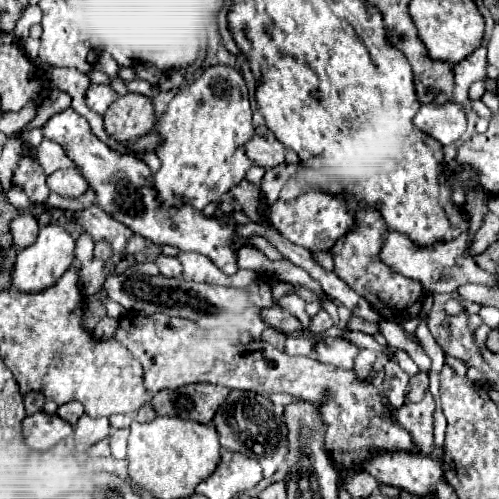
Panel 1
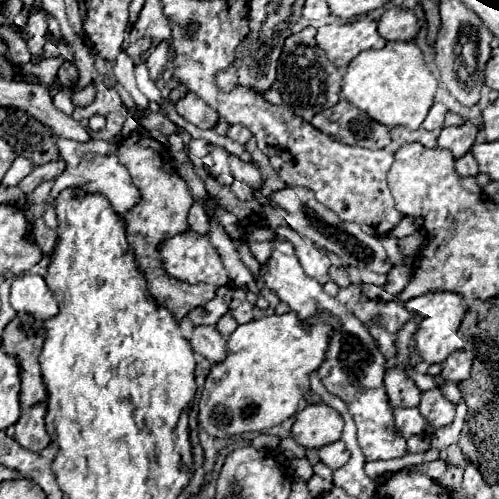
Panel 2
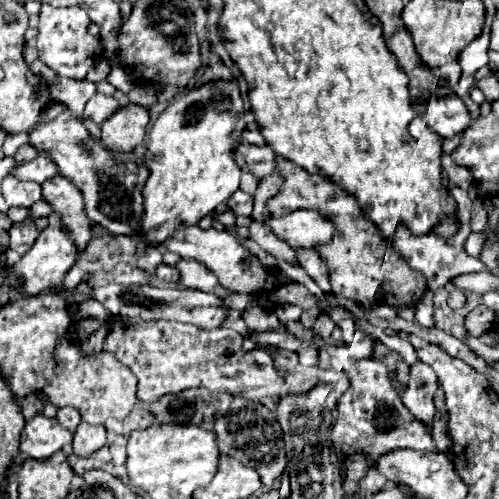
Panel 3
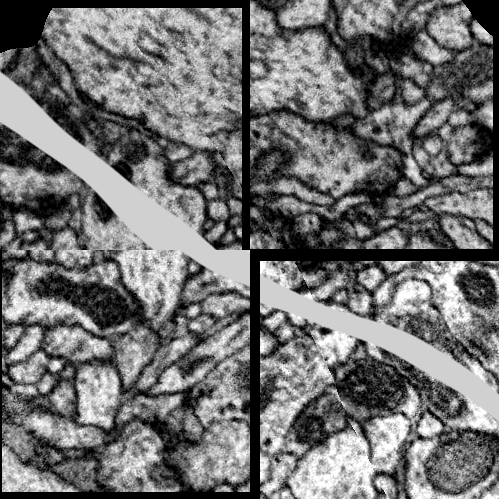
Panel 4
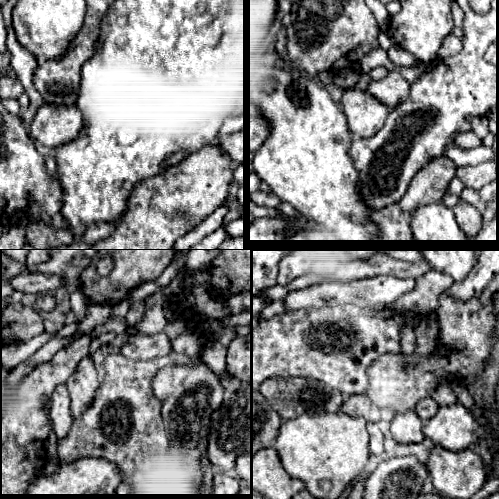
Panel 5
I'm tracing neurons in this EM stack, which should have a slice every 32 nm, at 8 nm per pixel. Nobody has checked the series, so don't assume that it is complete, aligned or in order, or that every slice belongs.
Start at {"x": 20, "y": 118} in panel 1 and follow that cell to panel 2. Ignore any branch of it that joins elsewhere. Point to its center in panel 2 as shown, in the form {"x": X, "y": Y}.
{"x": 434, "y": 468}

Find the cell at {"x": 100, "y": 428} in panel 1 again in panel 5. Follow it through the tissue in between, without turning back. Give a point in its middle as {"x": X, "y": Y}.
{"x": 406, "y": 428}

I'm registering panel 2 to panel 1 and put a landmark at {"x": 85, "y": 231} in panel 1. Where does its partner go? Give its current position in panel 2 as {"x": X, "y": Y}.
{"x": 403, "y": 340}

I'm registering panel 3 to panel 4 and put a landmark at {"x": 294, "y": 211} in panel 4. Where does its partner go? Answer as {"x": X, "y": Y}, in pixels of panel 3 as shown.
{"x": 294, "y": 277}

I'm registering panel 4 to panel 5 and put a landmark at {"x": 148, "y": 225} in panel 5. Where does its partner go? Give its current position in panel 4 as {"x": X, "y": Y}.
{"x": 301, "y": 149}

